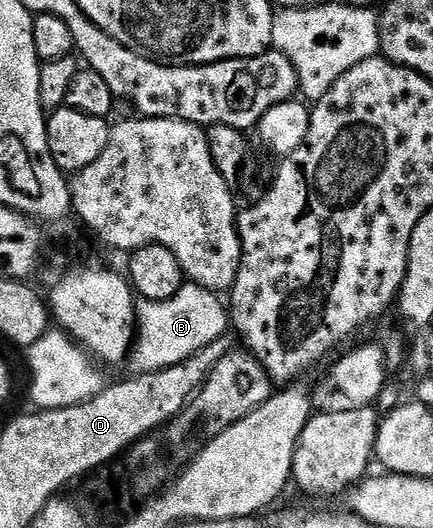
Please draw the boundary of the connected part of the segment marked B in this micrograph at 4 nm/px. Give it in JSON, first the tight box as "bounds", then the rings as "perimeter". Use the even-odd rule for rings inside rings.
{"bounds":[131,284,231,374],"perimeter":[[[186,284],[171,296],[171,300],[158,302],[136,303],[137,320],[135,323],[135,337],[131,351],[133,370],[138,374],[150,374],[156,370],[166,370],[207,348],[215,340],[226,337],[231,326],[231,314],[220,302],[214,291]]]}

